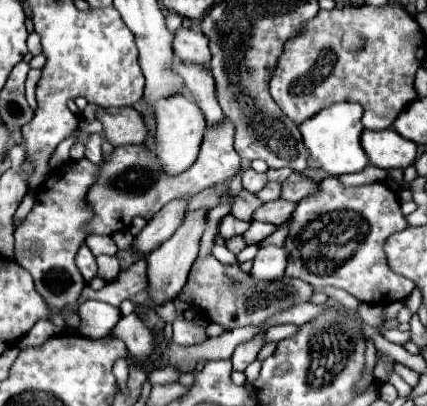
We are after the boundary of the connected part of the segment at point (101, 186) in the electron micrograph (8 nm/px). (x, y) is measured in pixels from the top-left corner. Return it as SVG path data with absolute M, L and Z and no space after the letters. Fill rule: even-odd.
M227 118L221 120L221 126L209 126L205 130L197 160L179 176L169 176L157 162L155 152L149 150L145 144L115 148L111 154L103 156L97 182L93 184L93 188L89 188L89 194L85 196L85 202L89 202L89 208L93 210L93 218L85 224L85 232L111 236L119 230L127 230L135 216L151 220L151 216L157 214L167 202L175 198L191 198L201 190L235 176L239 164L241 158L233 150L233 122L227 122Z

